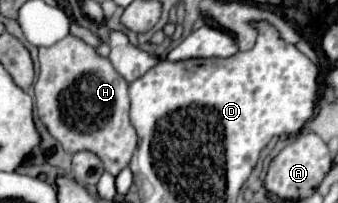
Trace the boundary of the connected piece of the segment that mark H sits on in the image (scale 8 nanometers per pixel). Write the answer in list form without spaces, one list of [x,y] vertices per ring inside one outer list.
[[[71,35],[51,47],[41,47],[39,65],[41,73],[35,83],[35,105],[41,123],[67,153],[73,155],[81,149],[97,153],[105,169],[117,175],[129,165],[137,147],[137,135],[129,121],[127,81],[113,69],[109,59],[99,57],[91,45]]]

